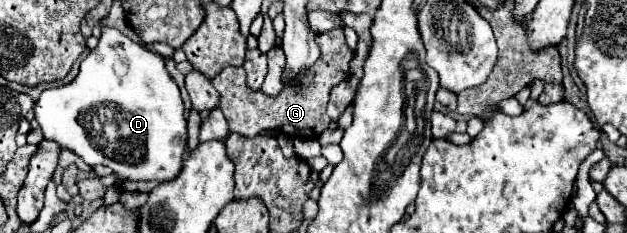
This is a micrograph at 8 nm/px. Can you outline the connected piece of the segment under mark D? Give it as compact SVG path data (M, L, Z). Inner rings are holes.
M101 27L97 47L81 61L77 77L69 85L45 89L35 103L35 119L43 129L45 139L55 141L61 149L69 149L79 155L89 167L107 165L113 173L131 181L171 181L177 177L183 165L183 153L187 151L187 121L183 113L183 101L177 83L171 79L165 59L159 53L149 51L141 43L131 41L113 27ZM107 125L117 125L117 133L111 137Z

